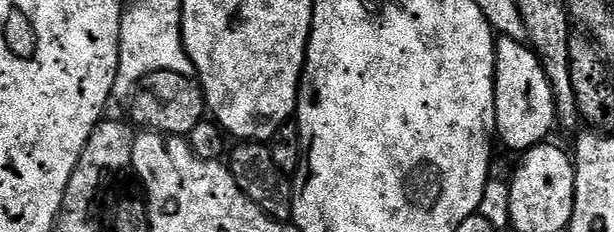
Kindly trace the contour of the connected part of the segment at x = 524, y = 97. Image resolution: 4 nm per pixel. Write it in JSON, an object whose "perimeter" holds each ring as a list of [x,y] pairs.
{"perimeter":[[[496,39],[496,76],[492,80],[494,131],[515,153],[523,153],[529,147],[536,146],[547,136],[544,134],[554,127],[548,120],[548,103],[553,99],[552,87],[535,51],[521,43],[516,39]]]}

